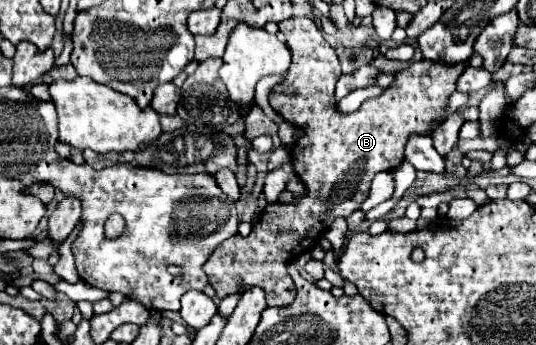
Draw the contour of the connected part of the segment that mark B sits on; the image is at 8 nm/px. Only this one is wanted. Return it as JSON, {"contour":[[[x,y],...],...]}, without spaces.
{"contour":[[[294,17],[286,19],[280,25],[280,31],[286,35],[286,43],[292,51],[292,65],[286,73],[286,77],[280,81],[282,87],[292,87],[294,95],[286,93],[270,93],[270,105],[292,125],[296,123],[298,127],[304,127],[304,135],[296,141],[292,149],[292,165],[300,181],[306,185],[306,197],[296,199],[290,205],[268,205],[262,215],[258,217],[258,223],[254,225],[252,233],[248,237],[242,235],[232,235],[230,239],[222,241],[216,249],[214,255],[204,263],[204,273],[210,279],[210,285],[216,289],[218,297],[232,295],[236,287],[242,283],[248,287],[262,287],[266,291],[266,299],[270,307],[284,307],[294,299],[294,283],[286,271],[286,263],[296,257],[298,253],[310,249],[312,245],[318,243],[318,235],[322,235],[334,219],[338,217],[348,217],[360,205],[364,203],[368,191],[370,191],[370,181],[374,179],[376,173],[380,171],[394,171],[398,165],[404,161],[404,145],[406,139],[412,133],[428,133],[438,121],[446,117],[448,109],[448,97],[456,91],[456,81],[462,75],[462,71],[470,65],[470,59],[462,63],[444,63],[444,61],[430,61],[430,59],[420,59],[420,61],[410,61],[408,67],[402,71],[394,73],[394,81],[390,87],[384,89],[380,97],[368,99],[366,103],[360,105],[356,113],[339,114],[337,111],[337,101],[335,100],[335,80],[341,75],[341,66],[334,49],[326,43],[322,31],[316,27],[316,23],[308,17]]]}

